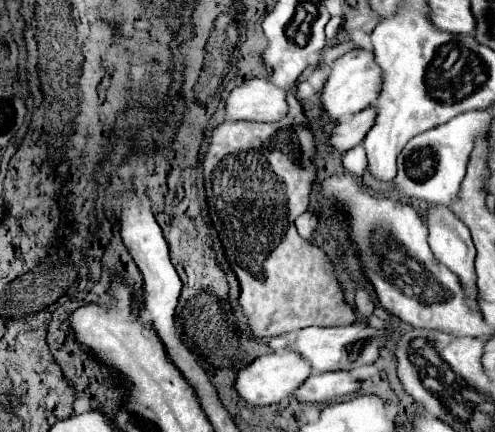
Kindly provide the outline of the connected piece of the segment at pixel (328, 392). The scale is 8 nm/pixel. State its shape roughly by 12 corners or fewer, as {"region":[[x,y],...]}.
{"region":[[350,371],[312,375],[296,399],[334,401],[360,391]]}

